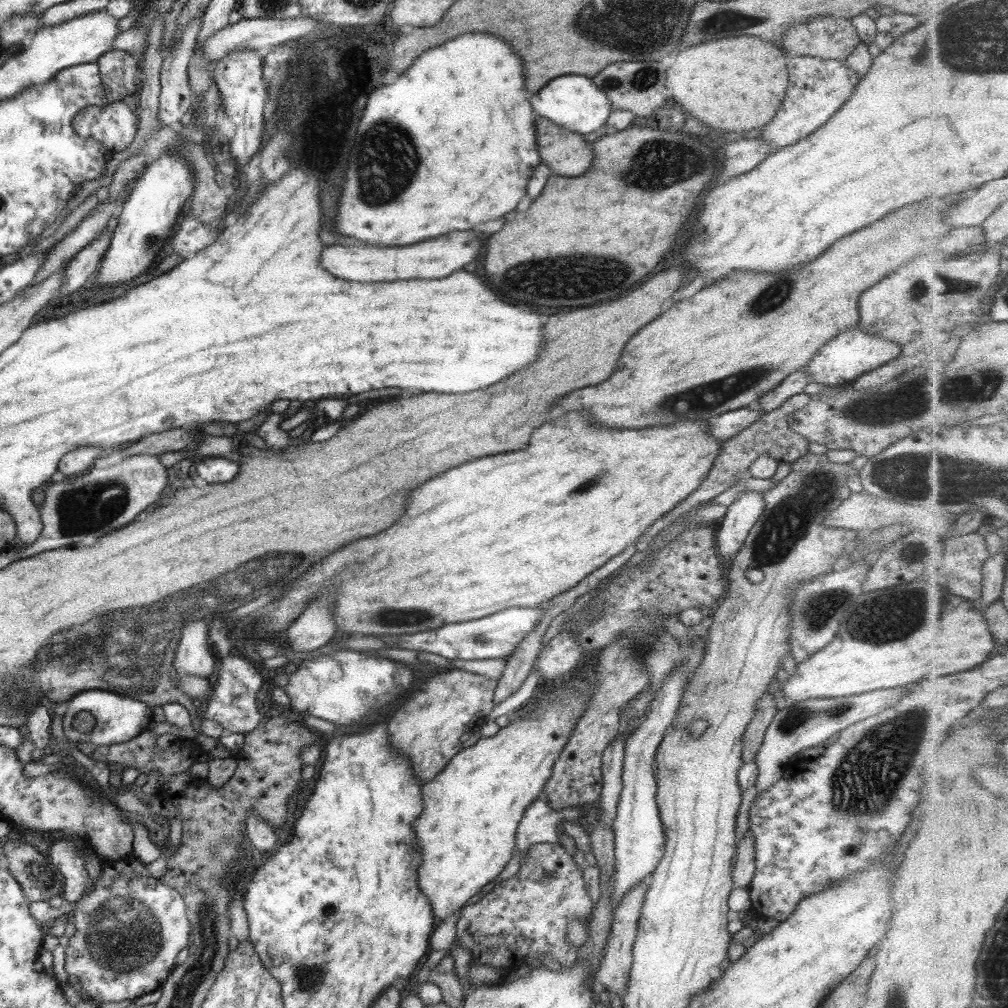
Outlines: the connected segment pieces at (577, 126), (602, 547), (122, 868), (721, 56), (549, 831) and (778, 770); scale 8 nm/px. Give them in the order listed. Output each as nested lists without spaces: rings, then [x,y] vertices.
[[[577,74],[559,75],[556,79],[551,79],[543,88],[529,95],[529,104],[535,116],[547,118],[557,126],[581,135],[589,134],[605,125],[609,113],[613,110],[605,93],[589,78]]]
[[[579,412],[547,420],[533,429],[525,450],[477,458],[477,462],[465,462],[423,482],[409,494],[403,516],[391,528],[345,544],[321,562],[315,562],[285,588],[273,610],[257,616],[255,622],[251,620],[247,628],[265,636],[285,630],[303,612],[305,602],[311,602],[321,592],[321,586],[335,590],[335,626],[341,632],[357,634],[415,634],[444,624],[483,618],[503,608],[535,608],[573,588],[609,558],[635,543],[655,520],[689,496],[707,477],[721,443],[723,440],[717,442],[707,434],[707,421],[617,432],[589,422]]]
[[[133,854],[118,861],[102,860],[101,874],[95,882],[89,881],[85,892],[75,901],[70,922],[75,933],[64,948],[64,971],[81,984],[90,1003],[132,1000],[160,987],[174,969],[175,955],[189,945],[191,927],[185,916],[185,903],[173,888],[164,886],[149,875]]]
[[[737,36],[703,42],[681,50],[675,62],[665,67],[665,88],[693,118],[725,132],[747,132],[767,124],[787,88],[785,58],[765,46],[759,37]]]
[[[541,797],[531,802],[518,823],[514,838],[514,847],[518,852],[519,862],[523,861],[527,847],[536,844],[559,845],[558,823],[561,813],[552,809]]]
[[[909,685],[891,688],[891,690],[872,690],[841,698],[807,698],[799,702],[789,701],[784,708],[776,709],[771,722],[765,728],[761,747],[753,758],[757,770],[757,778],[754,782],[757,793],[769,789],[769,786],[784,777],[789,757],[798,756],[804,749],[822,745],[835,732],[847,728],[847,725],[869,718],[879,710],[885,710],[887,706],[895,704],[897,698],[907,692],[907,688]]]

